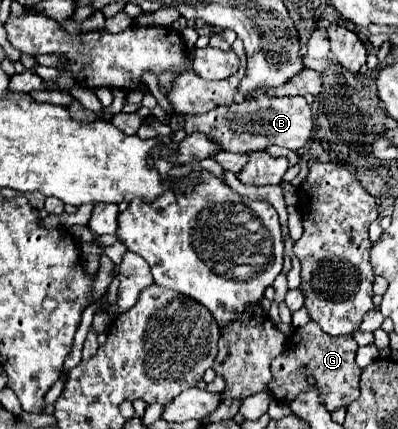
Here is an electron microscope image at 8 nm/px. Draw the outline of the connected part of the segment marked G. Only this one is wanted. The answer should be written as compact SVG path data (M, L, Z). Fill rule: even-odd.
M307 322L297 328L285 342L283 352L273 360L271 372L273 380L269 384L269 392L279 402L289 402L297 392L303 390L305 376L313 376L317 380L317 390L323 396L325 408L331 412L339 408L347 408L359 396L359 374L361 368L355 364L357 342L353 336L329 336L315 322Z

